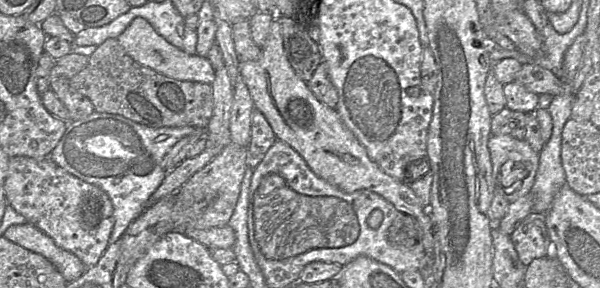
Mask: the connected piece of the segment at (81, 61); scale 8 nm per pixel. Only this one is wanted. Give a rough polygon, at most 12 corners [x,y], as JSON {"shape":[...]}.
{"shape":[[106,39],[55,60],[70,121],[95,111],[207,129],[212,85],[145,67]]}

